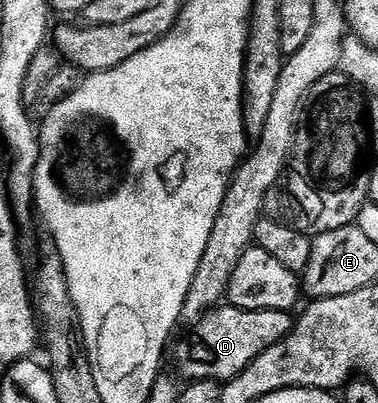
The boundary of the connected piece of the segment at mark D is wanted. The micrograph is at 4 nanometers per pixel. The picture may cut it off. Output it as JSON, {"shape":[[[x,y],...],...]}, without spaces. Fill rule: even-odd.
{"shape":[[[220,306],[203,315],[203,319],[194,325],[187,345],[179,352],[179,372],[184,381],[217,380],[226,382],[241,374],[257,354],[269,350],[281,338],[291,333],[293,316],[291,312],[277,310],[257,310],[246,312],[244,308]]]}

